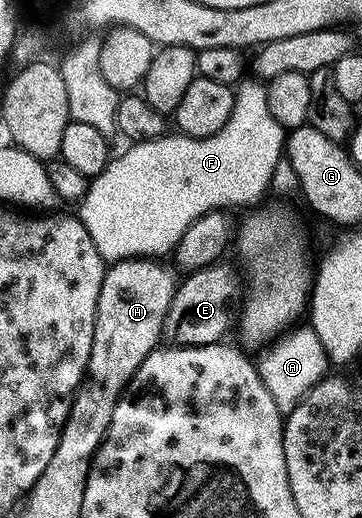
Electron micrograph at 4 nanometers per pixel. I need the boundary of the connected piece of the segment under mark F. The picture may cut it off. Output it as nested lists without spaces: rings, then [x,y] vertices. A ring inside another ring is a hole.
[[[246,76],[235,85],[234,88],[234,102],[230,118],[220,131],[208,137],[196,138],[187,136],[181,132],[172,132],[158,136],[156,139],[142,140],[129,145],[128,150],[124,151],[120,156],[116,155],[109,159],[107,165],[100,171],[100,173],[90,180],[90,186],[86,191],[85,198],[79,201],[78,204],[78,217],[83,226],[88,230],[88,234],[92,235],[92,242],[96,243],[96,250],[99,250],[102,260],[108,264],[120,260],[129,260],[135,258],[160,258],[169,255],[175,245],[178,244],[188,228],[204,213],[209,211],[219,211],[229,209],[228,206],[244,206],[248,208],[251,206],[259,205],[263,200],[262,196],[265,194],[275,172],[276,168],[281,163],[285,153],[285,137],[286,130],[277,122],[270,112],[267,100],[267,85],[257,77]]]

